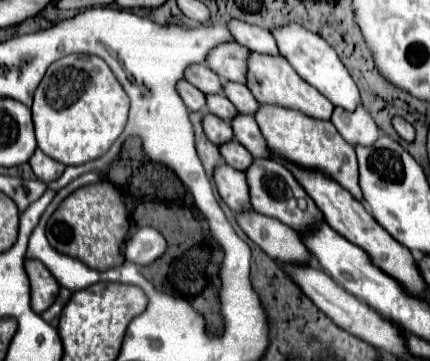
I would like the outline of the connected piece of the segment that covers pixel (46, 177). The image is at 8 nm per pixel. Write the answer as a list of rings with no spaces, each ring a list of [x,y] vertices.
[[[36,150],[28,162],[30,162],[36,178],[42,180],[42,182],[46,182],[46,184],[52,182],[52,180],[56,180],[64,172],[64,168],[66,168],[64,164],[60,164],[60,162],[52,160],[50,156],[46,156],[42,150]]]

